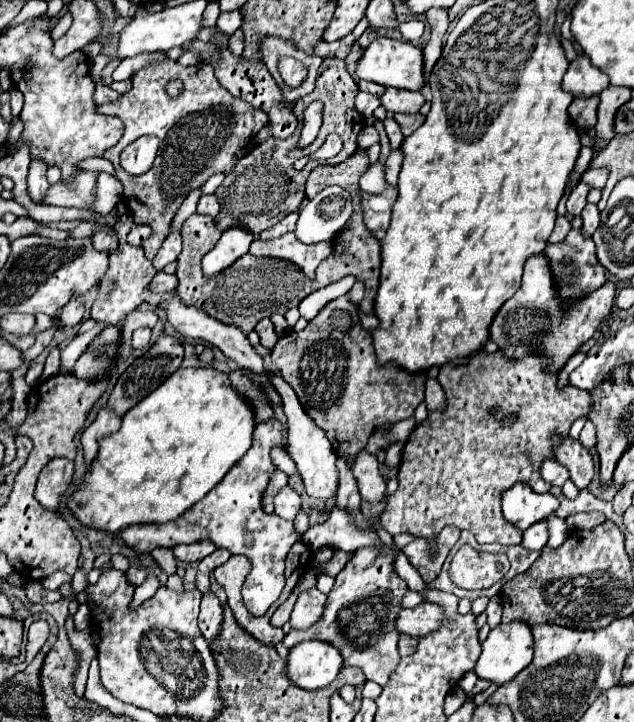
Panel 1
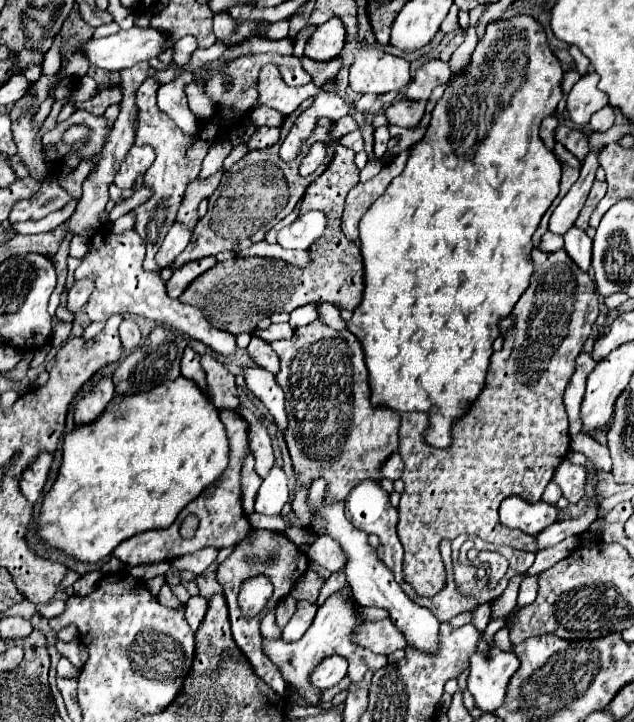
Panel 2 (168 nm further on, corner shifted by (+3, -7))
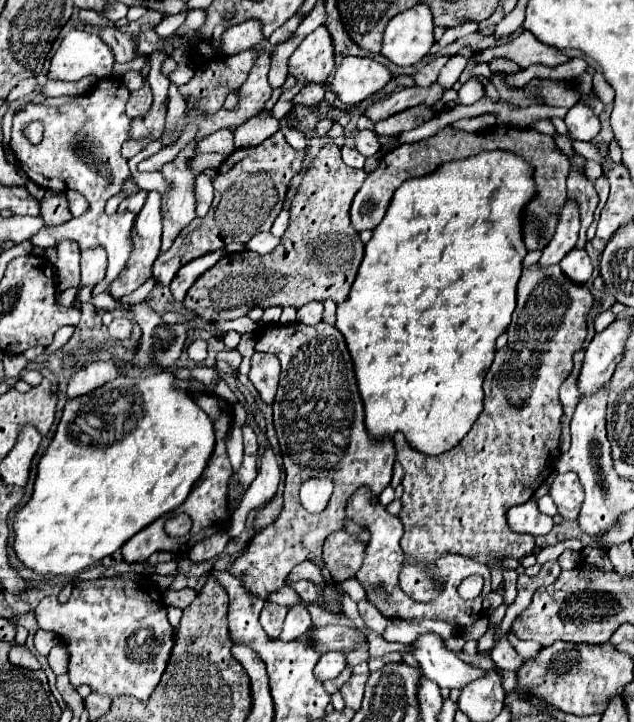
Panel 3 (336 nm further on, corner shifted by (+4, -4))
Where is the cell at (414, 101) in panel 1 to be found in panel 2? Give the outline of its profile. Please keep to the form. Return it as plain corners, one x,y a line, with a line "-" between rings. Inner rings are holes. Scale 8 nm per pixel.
404,98
400,102
394,102
390,108
386,108
384,116
388,118
388,124
396,124
402,128
414,128
420,124
424,116
424,108
426,108
426,102
406,102

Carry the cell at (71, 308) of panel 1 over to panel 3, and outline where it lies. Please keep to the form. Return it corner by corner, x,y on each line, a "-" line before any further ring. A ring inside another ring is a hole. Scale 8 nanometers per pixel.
95,247
81,253
81,281
79,289
83,287
95,287
105,277
107,267
107,255
105,249

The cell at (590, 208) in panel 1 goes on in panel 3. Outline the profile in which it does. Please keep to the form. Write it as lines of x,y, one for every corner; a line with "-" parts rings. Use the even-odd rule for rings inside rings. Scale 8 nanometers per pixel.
575,247
573,251
569,251
569,255
565,255
565,259
561,259
559,265
563,273
569,275
569,279
575,283
587,283
593,275
593,265
585,249

